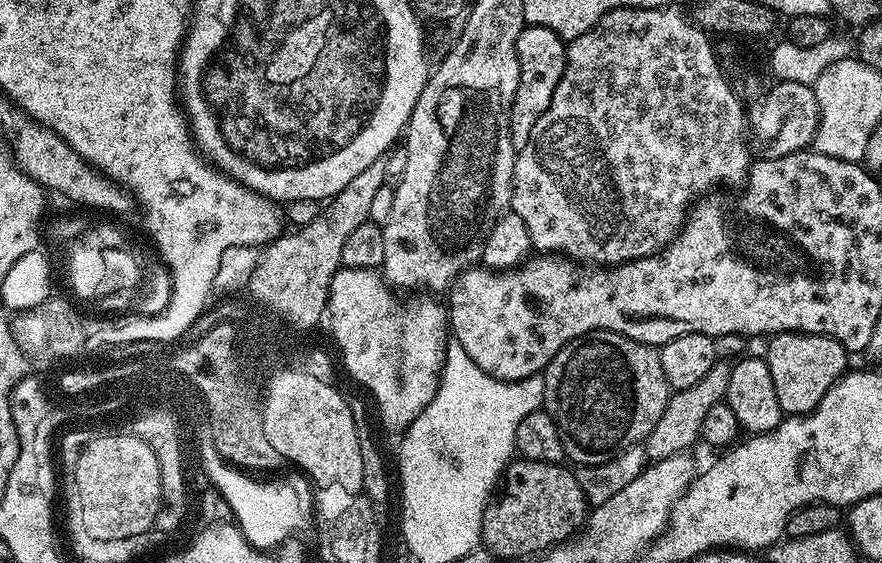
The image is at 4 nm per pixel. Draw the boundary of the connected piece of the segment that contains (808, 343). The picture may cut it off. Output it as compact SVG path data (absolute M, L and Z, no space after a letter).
M778 332L767 344L766 359L770 378L774 378L774 394L778 394L778 406L789 417L814 411L850 368L849 353L833 336L815 336L813 332Z

